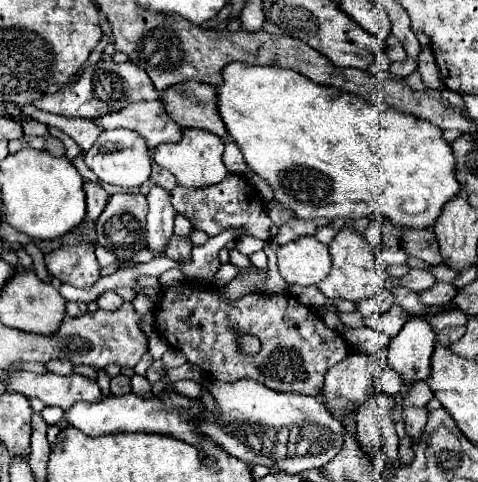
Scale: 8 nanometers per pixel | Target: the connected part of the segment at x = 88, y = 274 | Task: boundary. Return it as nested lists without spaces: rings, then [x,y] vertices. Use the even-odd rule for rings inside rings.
[[[92,244],[62,246],[50,254],[44,254],[46,268],[60,282],[72,284],[82,290],[90,290],[100,280],[100,266],[94,256]]]

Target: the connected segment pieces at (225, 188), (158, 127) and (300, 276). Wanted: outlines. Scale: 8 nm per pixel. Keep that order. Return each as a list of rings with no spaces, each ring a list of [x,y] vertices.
[[[228,174],[222,182],[212,184],[208,188],[184,188],[184,186],[176,186],[170,192],[170,200],[176,212],[184,214],[194,228],[206,232],[208,236],[218,236],[220,232],[224,232],[226,228],[232,226],[244,226],[248,228],[250,234],[260,236],[262,240],[270,238],[270,218],[266,214],[266,210],[262,208],[256,192],[252,190],[250,184],[246,184],[246,180],[242,176],[236,174]]]
[[[160,100],[152,102],[136,102],[128,104],[120,112],[112,112],[108,116],[100,116],[100,120],[90,120],[102,130],[126,128],[132,132],[140,132],[144,136],[148,148],[156,148],[160,142],[178,142],[182,128],[174,124]]]
[[[300,236],[278,250],[278,268],[288,284],[312,286],[330,272],[328,246],[314,236]]]

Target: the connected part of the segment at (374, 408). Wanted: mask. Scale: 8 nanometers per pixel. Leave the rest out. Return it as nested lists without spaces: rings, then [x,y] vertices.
[[[370,394],[368,400],[354,412],[356,438],[360,446],[374,456],[376,464],[390,464],[398,458],[400,440],[392,420],[388,420],[388,416],[392,416],[394,402],[398,402],[394,396]]]

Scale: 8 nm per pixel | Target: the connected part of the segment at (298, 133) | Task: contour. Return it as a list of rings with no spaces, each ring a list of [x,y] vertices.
[[[244,62],[226,64],[222,68],[222,84],[216,86],[216,94],[218,94],[218,114],[224,120],[230,140],[242,150],[248,168],[254,170],[256,174],[260,174],[272,186],[272,190],[274,190],[272,204],[278,204],[280,208],[294,212],[294,218],[314,220],[314,218],[322,218],[322,216],[328,216],[328,218],[378,216],[378,218],[390,218],[396,226],[428,228],[440,216],[442,206],[460,192],[460,184],[456,180],[452,146],[442,138],[442,130],[432,126],[428,120],[422,120],[412,114],[388,114],[388,108],[384,108],[384,104],[364,102],[338,88],[320,86],[320,84],[308,80],[306,76],[302,76],[294,70],[288,70],[288,68],[280,68],[280,66],[248,66]]]

